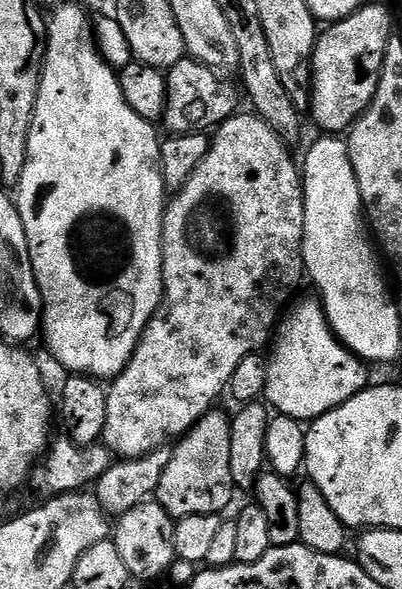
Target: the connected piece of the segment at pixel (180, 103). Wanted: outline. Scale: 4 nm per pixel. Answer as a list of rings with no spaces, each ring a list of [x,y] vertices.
[[[185,58],[176,61],[176,65],[172,65],[166,72],[166,113],[164,116],[164,124],[171,136],[175,135],[200,135],[203,133],[213,132],[222,124],[225,119],[229,119],[231,115],[239,110],[238,95],[240,99],[240,91],[237,86],[234,87],[230,83],[225,83],[223,76],[219,72],[213,71],[210,67],[205,67],[203,63],[198,63],[195,59]]]

